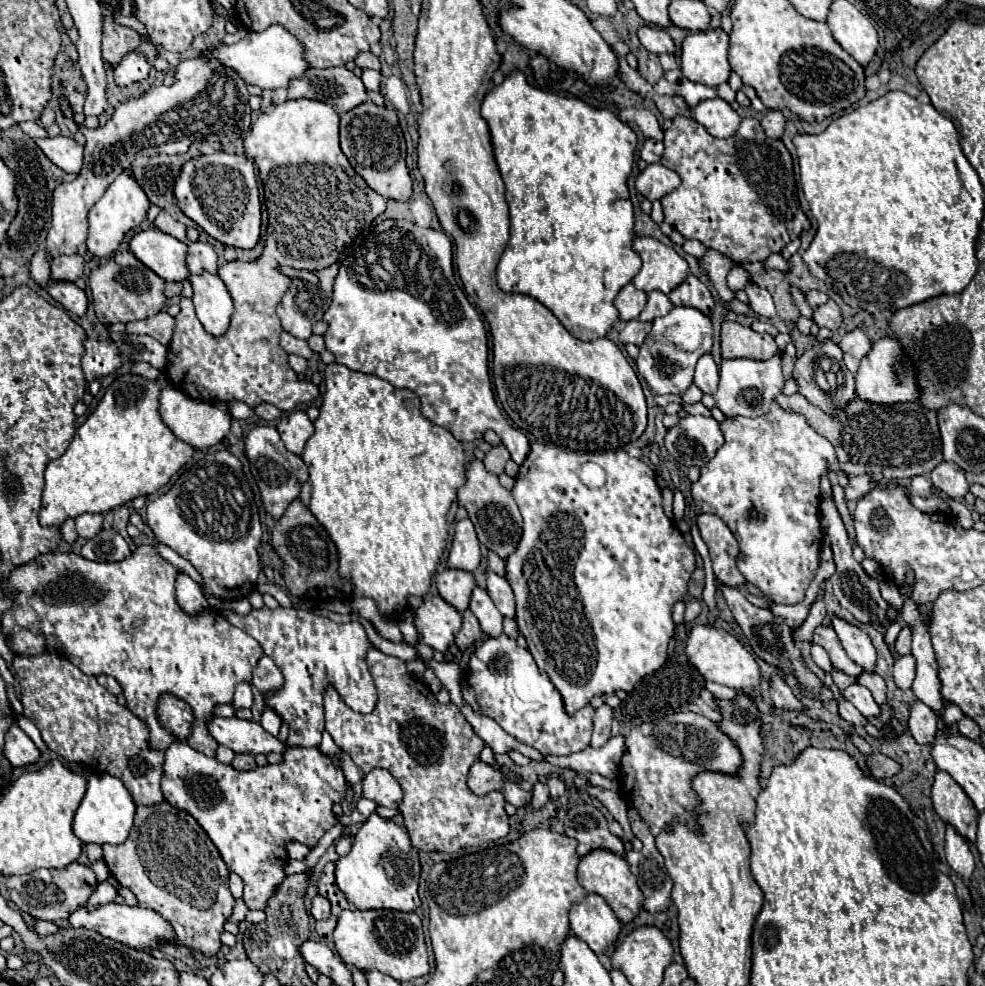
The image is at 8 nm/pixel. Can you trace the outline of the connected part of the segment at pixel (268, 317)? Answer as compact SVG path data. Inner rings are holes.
M288 100L284 104L276 104L270 112L260 114L260 118L252 124L252 128L244 136L244 150L250 160L258 166L260 180L264 184L264 206L268 214L266 228L266 244L260 258L252 262L234 260L224 264L218 270L218 276L226 284L228 292L234 300L234 314L230 328L224 336L208 336L202 324L194 314L194 306L190 306L190 298L182 298L180 314L176 316L176 330L168 350L168 366L166 376L170 384L194 400L204 402L230 402L242 400L250 408L256 408L262 402L274 404L276 408L288 412L294 410L302 402L312 402L318 398L320 390L312 382L300 382L296 374L288 366L288 354L278 344L278 334L282 332L280 318L276 316L276 306L286 294L292 278L282 274L278 268L296 268L296 270L324 270L332 266L346 244L352 242L364 228L368 228L376 216L386 210L386 200L368 188L364 178L356 174L338 144L338 112L320 104L318 100Z

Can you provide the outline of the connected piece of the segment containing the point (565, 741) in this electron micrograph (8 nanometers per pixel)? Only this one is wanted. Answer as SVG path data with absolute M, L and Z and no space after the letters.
M508 636L488 638L474 648L468 662L470 674L462 680L464 700L480 714L496 720L512 738L540 750L542 754L568 756L590 744L594 708L586 704L572 716L564 710L564 700L552 680L542 672L526 648L518 648Z

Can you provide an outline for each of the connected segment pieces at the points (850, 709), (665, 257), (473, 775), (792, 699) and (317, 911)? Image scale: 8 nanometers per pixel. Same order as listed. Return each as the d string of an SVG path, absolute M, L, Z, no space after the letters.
M838 698L838 714L846 720L846 722L850 722L850 724L854 724L854 726L864 726L866 724L866 718L864 716L860 716L860 712L856 712L856 708L846 700L846 698Z
M636 238L634 250L642 258L642 268L634 276L632 284L644 292L660 290L670 294L676 286L680 286L688 276L688 264L680 254L654 238Z
M474 762L472 764L470 772L466 774L466 784L478 796L484 796L492 790L502 790L504 788L504 780L502 780L500 772L494 766L484 764L484 762Z
M772 674L772 678L770 678L770 698L772 698L774 706L778 706L778 708L798 710L798 712L804 712L806 710L804 702L794 696L792 688L778 674Z
M316 896L312 900L312 916L314 920L326 920L330 916L330 902L324 896Z

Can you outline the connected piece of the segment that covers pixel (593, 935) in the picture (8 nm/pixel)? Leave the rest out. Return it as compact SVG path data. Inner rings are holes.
M588 894L580 904L574 904L570 908L570 928L572 932L584 940L590 950L594 954L604 954L606 950L610 950L614 946L614 942L618 940L618 934L620 934L620 920L614 916L612 908L606 904L606 900L598 894Z

